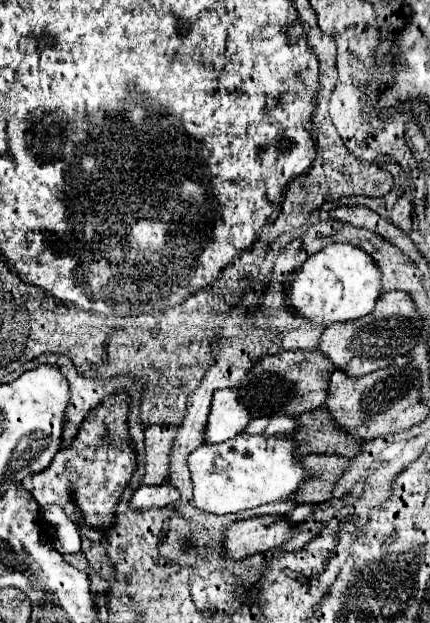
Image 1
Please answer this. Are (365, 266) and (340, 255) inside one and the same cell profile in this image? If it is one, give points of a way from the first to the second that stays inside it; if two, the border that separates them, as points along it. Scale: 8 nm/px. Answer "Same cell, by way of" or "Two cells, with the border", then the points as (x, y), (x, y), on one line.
Same cell, by way of (352, 261)

